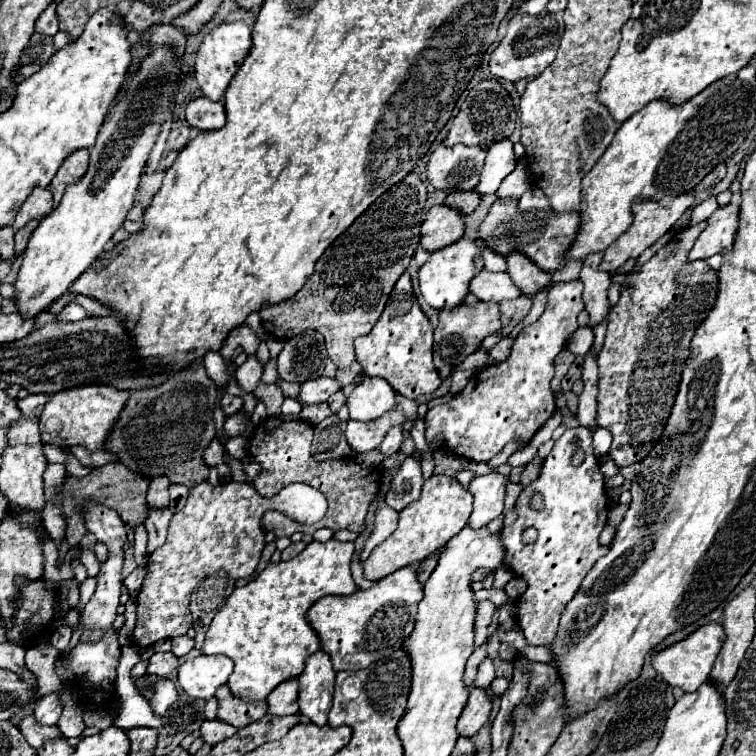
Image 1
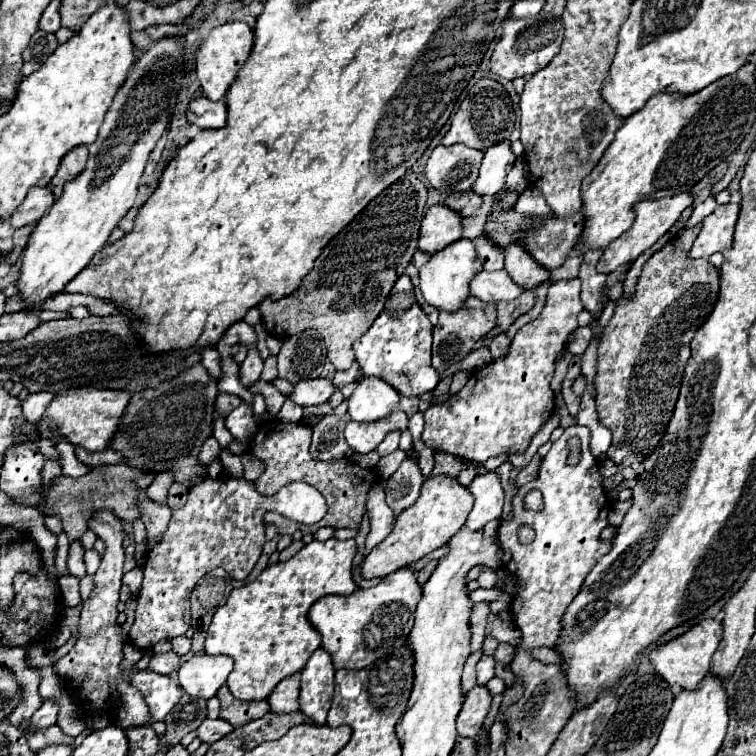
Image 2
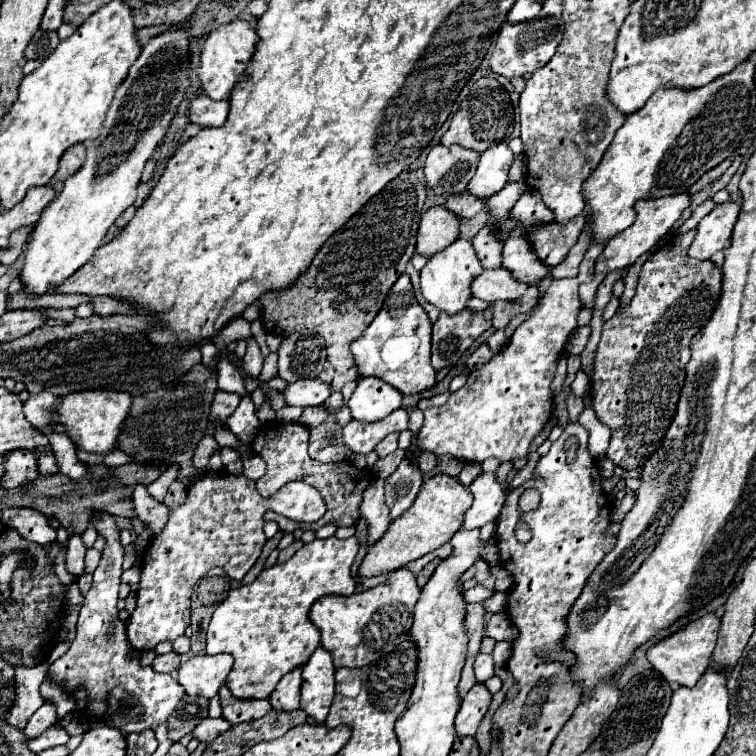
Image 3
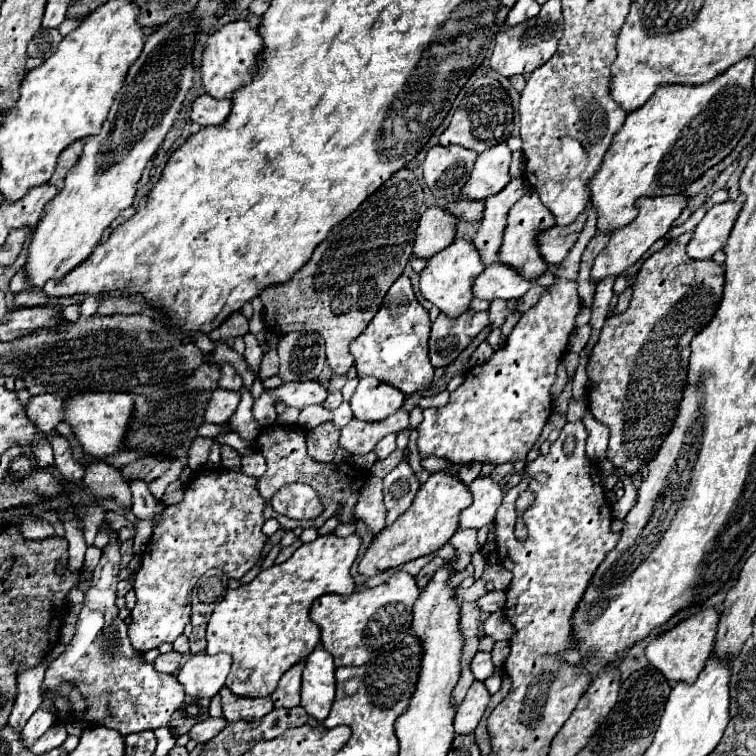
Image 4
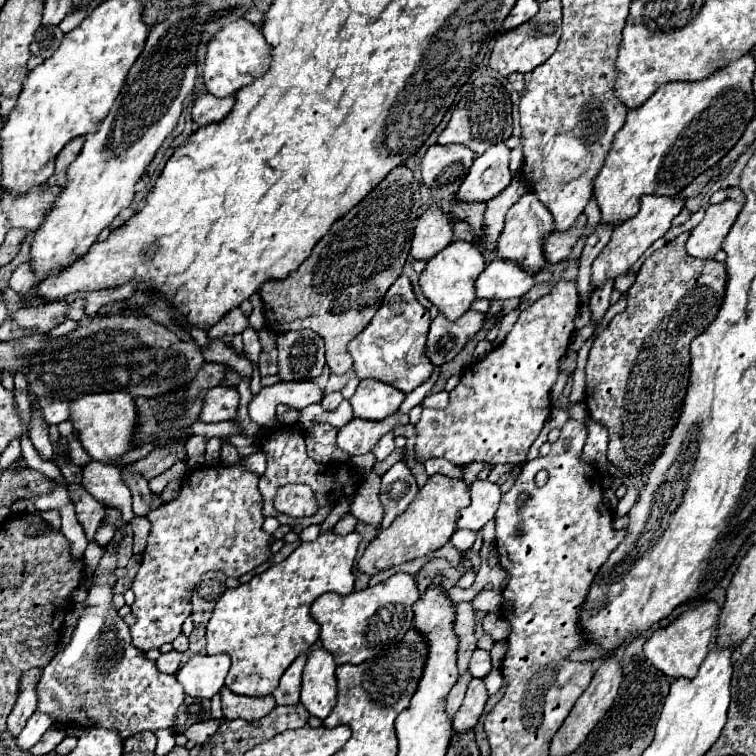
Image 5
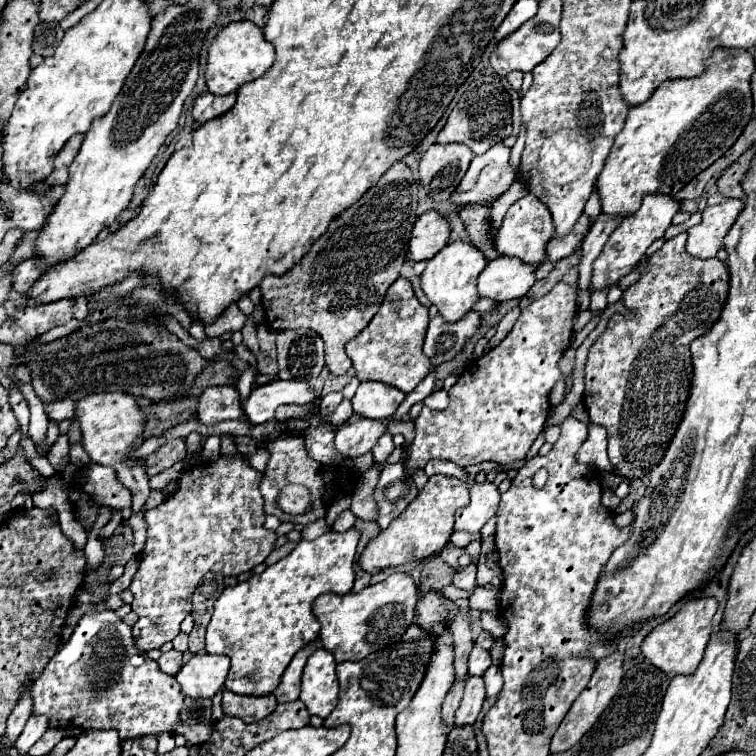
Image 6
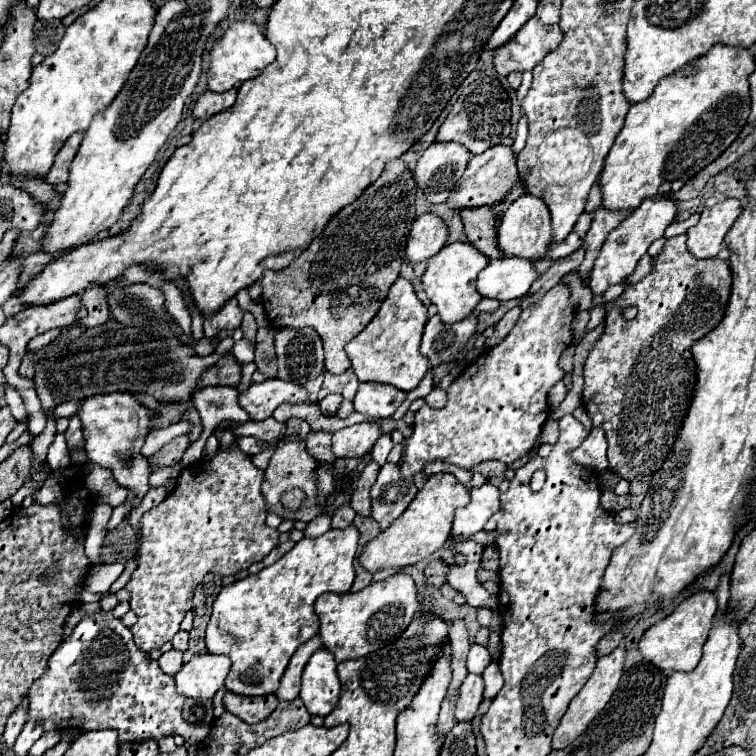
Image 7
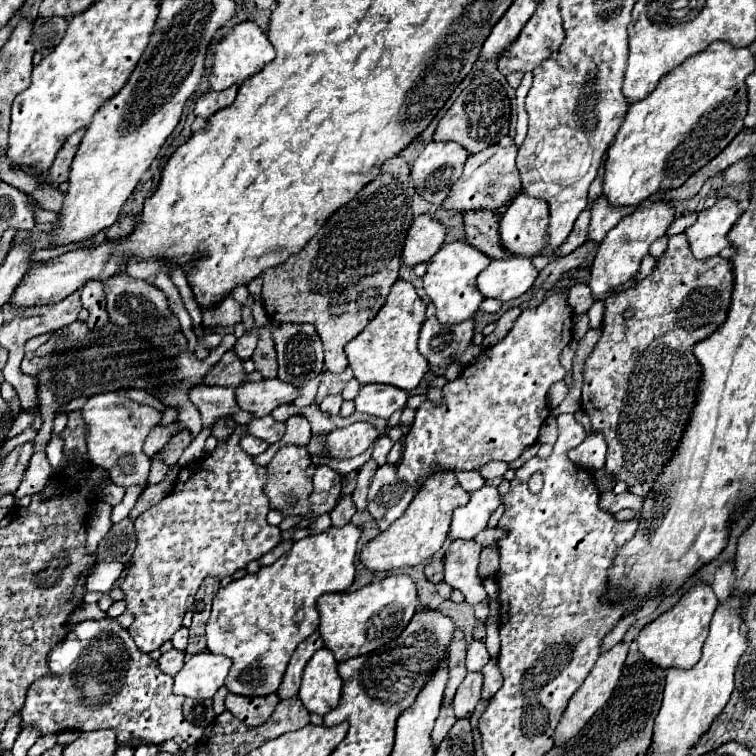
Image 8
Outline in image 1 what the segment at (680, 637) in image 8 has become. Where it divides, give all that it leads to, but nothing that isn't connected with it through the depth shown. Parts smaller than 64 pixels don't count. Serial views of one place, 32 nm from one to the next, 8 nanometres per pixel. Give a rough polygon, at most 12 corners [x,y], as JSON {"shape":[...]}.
{"shape":[[708,624],[656,652],[656,672],[696,692],[714,668],[724,628]]}

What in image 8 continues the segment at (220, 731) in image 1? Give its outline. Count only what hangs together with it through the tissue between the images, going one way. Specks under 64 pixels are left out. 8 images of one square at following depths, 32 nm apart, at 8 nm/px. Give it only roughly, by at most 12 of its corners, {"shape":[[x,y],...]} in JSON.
{"shape":[[118,622],[68,636],[26,696],[42,734],[204,736]]}

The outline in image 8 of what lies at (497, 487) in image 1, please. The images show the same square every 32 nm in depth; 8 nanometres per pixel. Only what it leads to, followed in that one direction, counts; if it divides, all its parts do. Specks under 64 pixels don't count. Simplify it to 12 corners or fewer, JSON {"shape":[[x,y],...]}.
{"shape":[[484,484],[454,510],[450,538],[472,540],[500,506],[498,488]]}

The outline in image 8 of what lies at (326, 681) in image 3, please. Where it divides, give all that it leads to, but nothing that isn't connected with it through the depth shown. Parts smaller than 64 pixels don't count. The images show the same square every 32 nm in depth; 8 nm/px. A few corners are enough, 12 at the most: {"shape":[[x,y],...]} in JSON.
{"shape":[[328,648],[304,668],[298,698],[324,716],[338,706],[342,678]]}

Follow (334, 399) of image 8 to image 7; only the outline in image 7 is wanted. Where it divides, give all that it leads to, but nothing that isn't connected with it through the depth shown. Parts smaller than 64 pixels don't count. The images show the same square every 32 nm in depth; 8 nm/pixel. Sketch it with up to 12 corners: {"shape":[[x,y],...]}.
{"shape":[[328,394],[318,406],[324,416],[336,414],[342,394]]}

